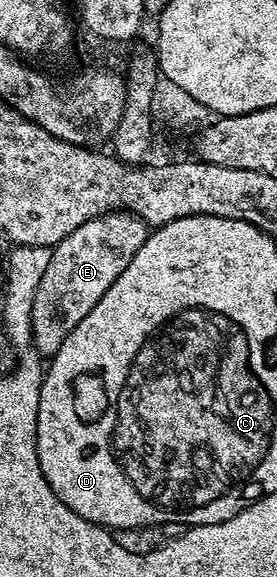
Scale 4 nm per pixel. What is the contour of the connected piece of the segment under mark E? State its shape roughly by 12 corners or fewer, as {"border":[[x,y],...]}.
{"border":[[134,214],[80,224],[53,247],[31,340],[53,356],[146,239]]}

